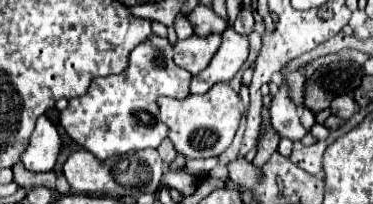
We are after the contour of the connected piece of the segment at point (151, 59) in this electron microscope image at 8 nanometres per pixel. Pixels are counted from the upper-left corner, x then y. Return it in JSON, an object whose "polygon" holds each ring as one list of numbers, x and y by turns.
{"polygon":[[151,35,131,51,129,65,123,73,99,77,83,97,71,99,67,109,59,115,59,123,79,147,101,161,113,155,123,155,131,149,157,147,167,137,167,125,159,121,155,101,159,95,175,99,187,97,189,81,191,73,173,61,173,45,169,39]]}

